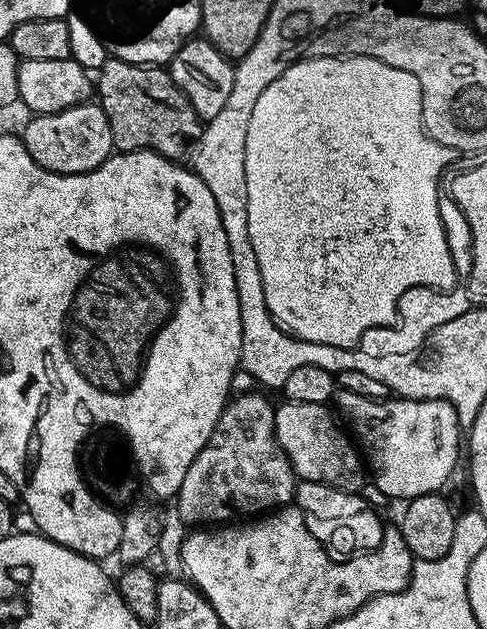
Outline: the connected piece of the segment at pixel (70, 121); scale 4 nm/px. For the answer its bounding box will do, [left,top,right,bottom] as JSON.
[23,102,115,174]

